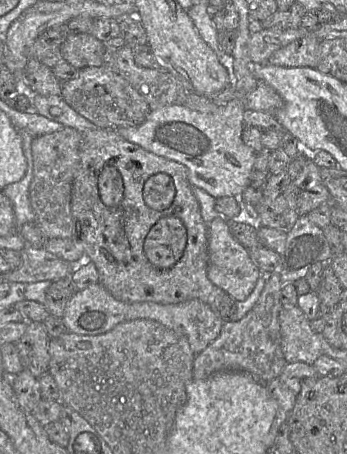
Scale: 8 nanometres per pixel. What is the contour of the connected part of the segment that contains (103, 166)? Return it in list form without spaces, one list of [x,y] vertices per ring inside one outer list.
[[[94,128],[81,133],[80,163],[72,184],[71,216],[73,219],[72,240],[83,250],[86,260],[91,260],[98,271],[100,283],[115,299],[127,302],[155,302],[178,304],[199,299],[207,304],[221,319],[228,320],[236,310],[235,300],[215,286],[207,276],[208,269],[208,225],[204,222],[200,205],[188,179],[188,169],[180,162],[154,154],[123,138],[117,129]]]

